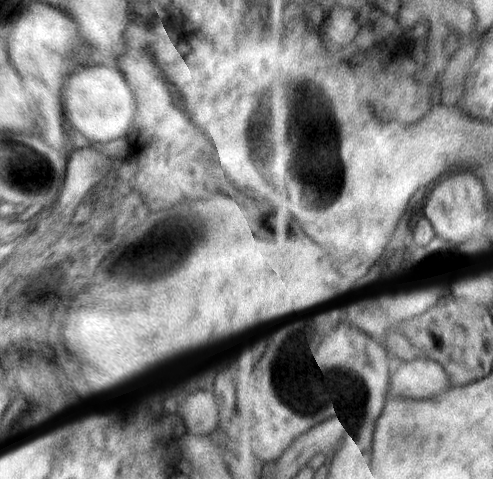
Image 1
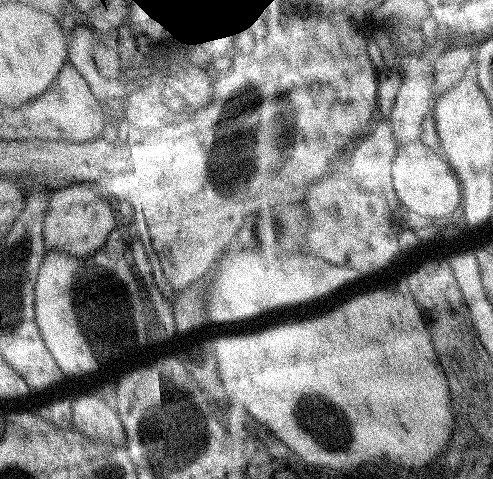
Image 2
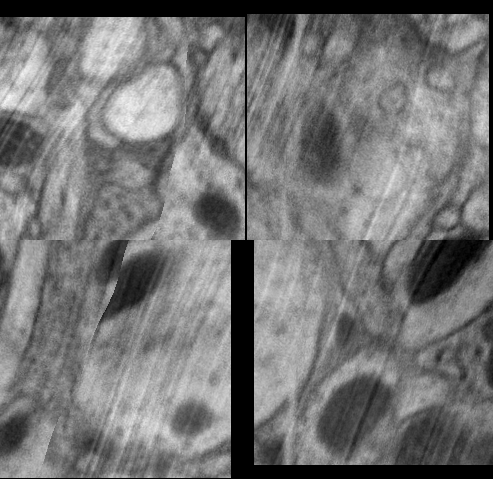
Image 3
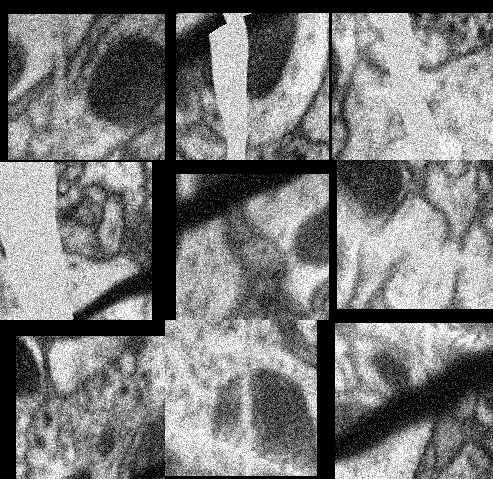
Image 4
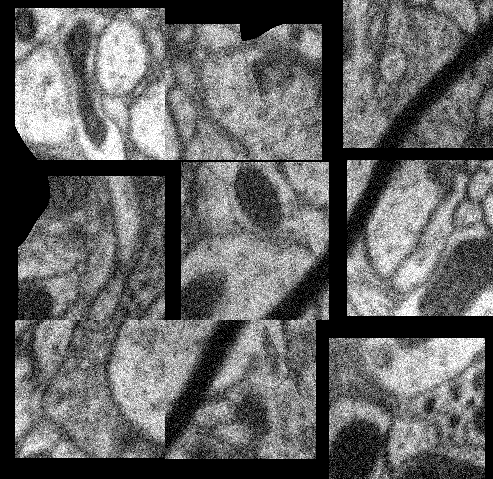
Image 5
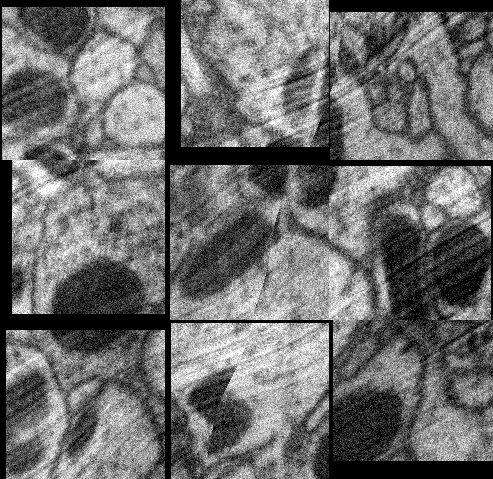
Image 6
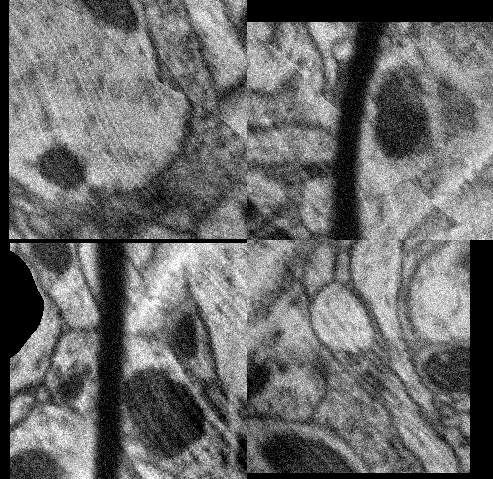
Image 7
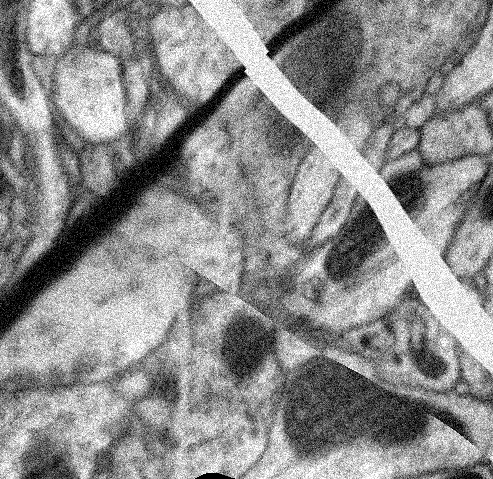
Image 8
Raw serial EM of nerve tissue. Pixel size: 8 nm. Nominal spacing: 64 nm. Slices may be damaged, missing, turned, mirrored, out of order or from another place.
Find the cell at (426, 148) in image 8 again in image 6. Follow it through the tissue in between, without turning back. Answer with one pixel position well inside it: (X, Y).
(455, 194)

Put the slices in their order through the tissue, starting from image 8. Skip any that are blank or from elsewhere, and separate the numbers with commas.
8, 5, 3, 7, 2, 1, 4, 6

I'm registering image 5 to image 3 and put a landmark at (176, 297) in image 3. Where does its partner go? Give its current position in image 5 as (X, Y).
(247, 312)

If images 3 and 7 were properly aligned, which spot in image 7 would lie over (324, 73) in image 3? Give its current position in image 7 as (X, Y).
(393, 50)

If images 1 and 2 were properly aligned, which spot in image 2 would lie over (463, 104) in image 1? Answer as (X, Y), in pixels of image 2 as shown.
(94, 132)

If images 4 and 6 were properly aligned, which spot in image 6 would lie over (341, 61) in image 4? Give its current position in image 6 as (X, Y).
(406, 404)

